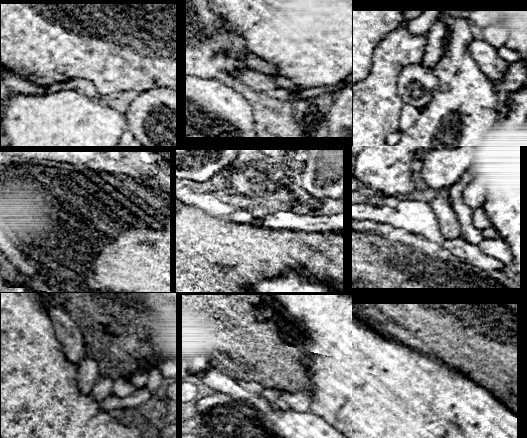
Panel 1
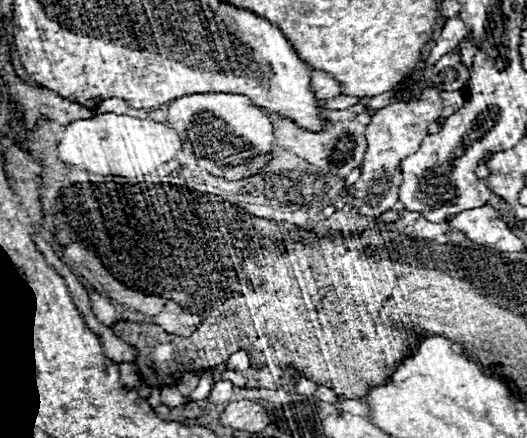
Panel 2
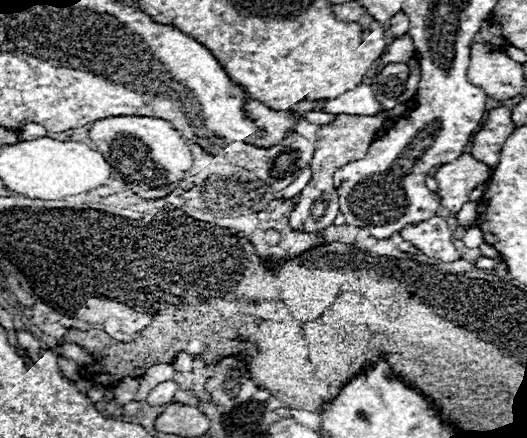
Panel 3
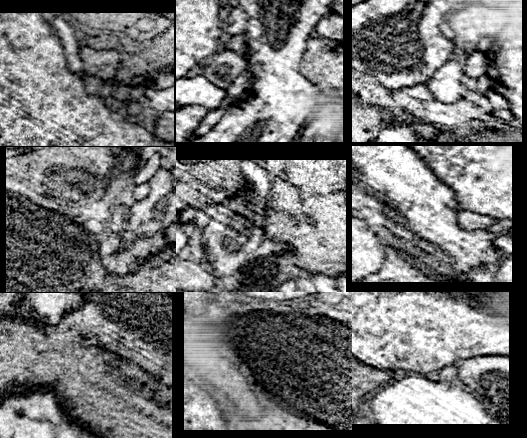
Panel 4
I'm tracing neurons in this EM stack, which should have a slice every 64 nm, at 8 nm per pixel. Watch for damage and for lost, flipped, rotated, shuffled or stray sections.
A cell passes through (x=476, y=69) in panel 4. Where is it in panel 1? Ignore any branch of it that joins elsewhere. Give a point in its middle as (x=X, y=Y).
(x=473, y=196)

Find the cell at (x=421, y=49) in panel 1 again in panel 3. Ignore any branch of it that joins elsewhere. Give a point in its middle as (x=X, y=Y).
(x=346, y=140)

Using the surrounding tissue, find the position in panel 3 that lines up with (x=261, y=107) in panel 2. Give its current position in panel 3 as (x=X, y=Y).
(x=187, y=133)

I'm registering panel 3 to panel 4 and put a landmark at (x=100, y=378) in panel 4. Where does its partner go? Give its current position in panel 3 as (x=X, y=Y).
(x=446, y=381)

